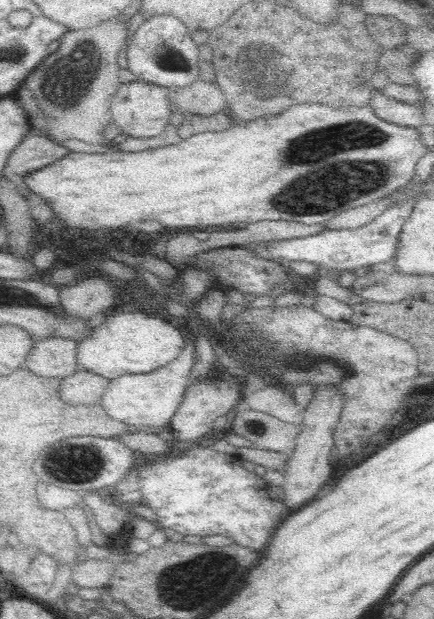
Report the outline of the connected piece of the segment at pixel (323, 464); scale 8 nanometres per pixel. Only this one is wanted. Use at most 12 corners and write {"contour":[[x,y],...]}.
{"contour":[[316,389],[281,483],[300,508],[330,479],[344,397]]}

